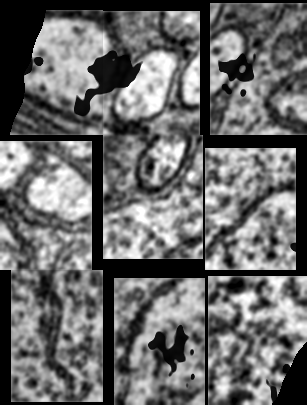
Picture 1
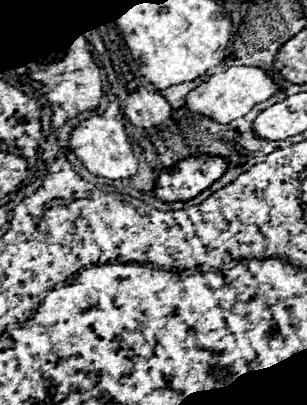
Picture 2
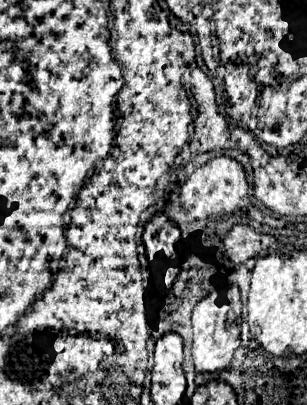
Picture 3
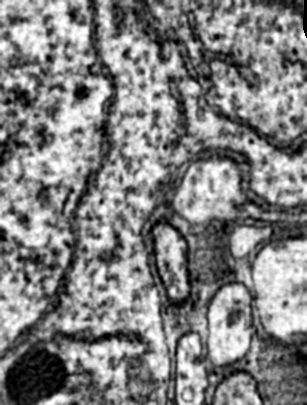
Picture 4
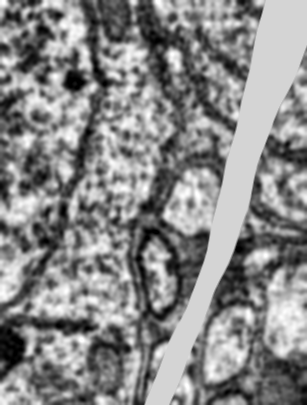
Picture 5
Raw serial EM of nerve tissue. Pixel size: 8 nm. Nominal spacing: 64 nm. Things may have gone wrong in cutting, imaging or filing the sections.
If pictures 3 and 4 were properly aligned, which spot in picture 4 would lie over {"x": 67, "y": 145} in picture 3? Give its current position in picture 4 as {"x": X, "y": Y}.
{"x": 64, "y": 154}

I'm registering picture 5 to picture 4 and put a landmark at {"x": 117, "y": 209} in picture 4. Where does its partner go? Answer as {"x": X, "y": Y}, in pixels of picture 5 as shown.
{"x": 102, "y": 201}

